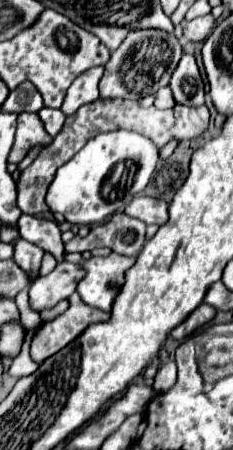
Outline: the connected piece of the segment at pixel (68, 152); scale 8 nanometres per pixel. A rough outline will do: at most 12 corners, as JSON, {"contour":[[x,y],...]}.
{"contour":[[99,98],[17,180],[17,206],[47,212],[57,168],[99,132],[127,128],[157,148],[201,136],[207,106],[159,110]]}

